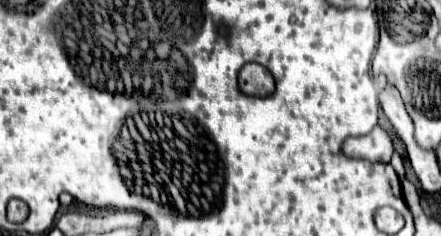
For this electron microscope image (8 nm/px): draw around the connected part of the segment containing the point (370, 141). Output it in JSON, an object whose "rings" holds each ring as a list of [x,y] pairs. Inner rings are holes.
{"rings":[[[375,127],[369,135],[347,139],[343,143],[343,155],[351,157],[351,159],[389,163],[391,153],[393,153],[393,145],[389,145],[389,143],[391,143],[389,135],[381,127]]]}

